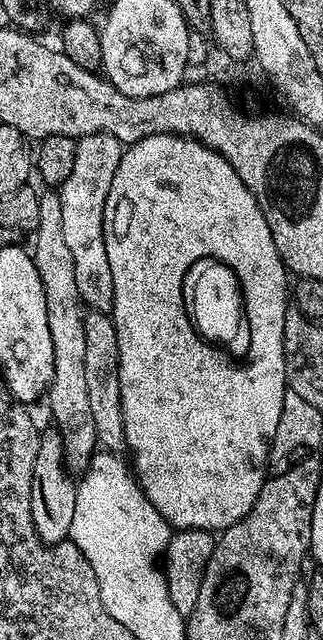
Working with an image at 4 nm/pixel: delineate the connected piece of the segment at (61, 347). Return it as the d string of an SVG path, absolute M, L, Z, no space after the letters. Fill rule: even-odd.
M57 193L41 195L39 201L39 225L32 236L31 254L35 269L39 269L39 281L43 281L43 297L47 297L47 329L51 329L53 350L53 379L49 383L47 400L53 414L55 429L61 434L65 470L84 473L89 470L99 444L95 433L95 421L91 418L91 405L87 398L87 377L83 374L83 360L87 357L87 345L83 334L86 306L81 302L79 285L75 285L75 261L63 238L63 205Z

